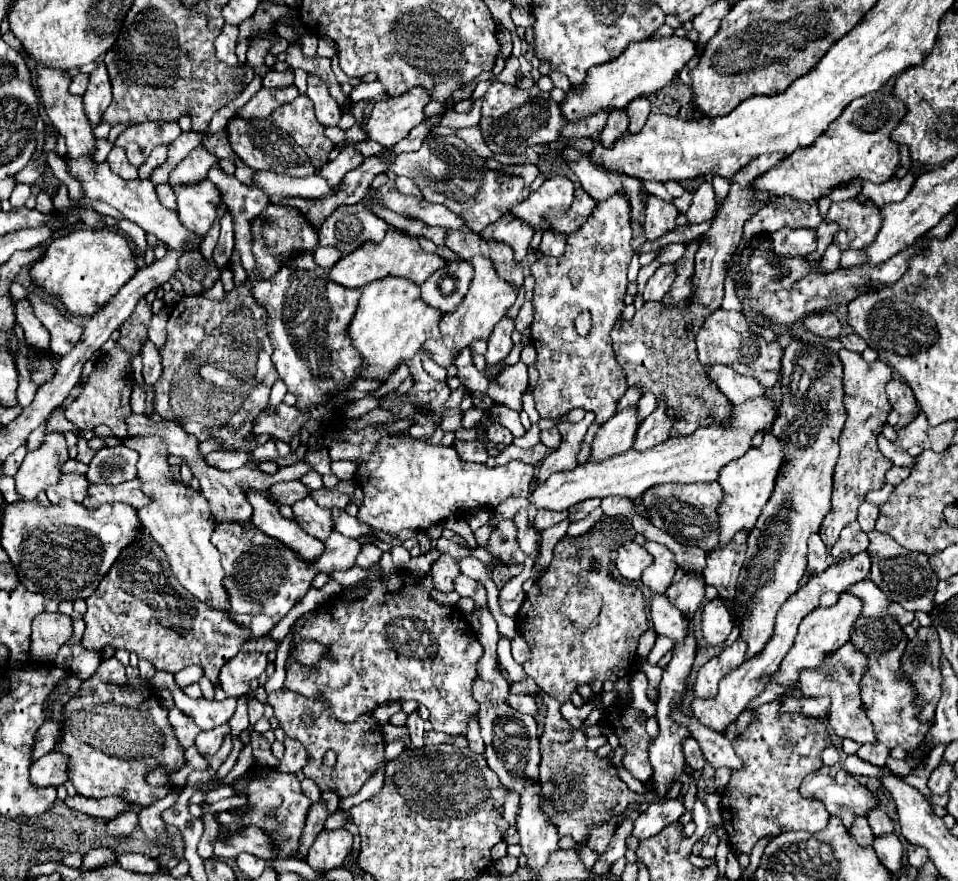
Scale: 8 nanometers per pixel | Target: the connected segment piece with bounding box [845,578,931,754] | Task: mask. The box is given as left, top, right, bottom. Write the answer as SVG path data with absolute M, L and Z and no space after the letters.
M869 578L861 580L859 584L851 584L851 588L847 588L845 592L857 596L863 602L859 620L855 620L855 630L851 630L851 644L859 652L863 650L867 656L867 672L861 680L861 700L867 718L875 728L877 742L885 744L889 750L901 746L907 754L917 748L929 752L931 748L925 744L925 734L931 724L923 724L917 720L919 706L915 704L915 688L911 688L911 682L903 676L903 670L899 668L899 660L907 648L909 638L905 636L899 622L895 622L895 618L887 612L893 600L889 600Z

